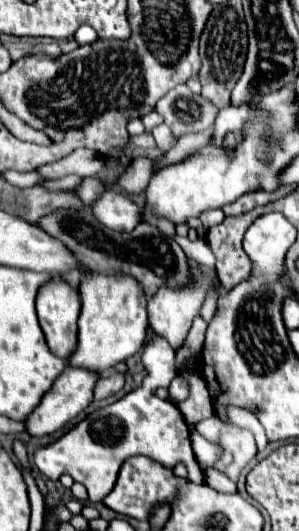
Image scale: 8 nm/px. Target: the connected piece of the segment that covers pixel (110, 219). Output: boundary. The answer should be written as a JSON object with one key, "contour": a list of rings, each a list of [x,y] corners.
{"contour":[[[106,191],[92,207],[94,217],[112,231],[132,231],[140,223],[140,207],[116,191]]]}

